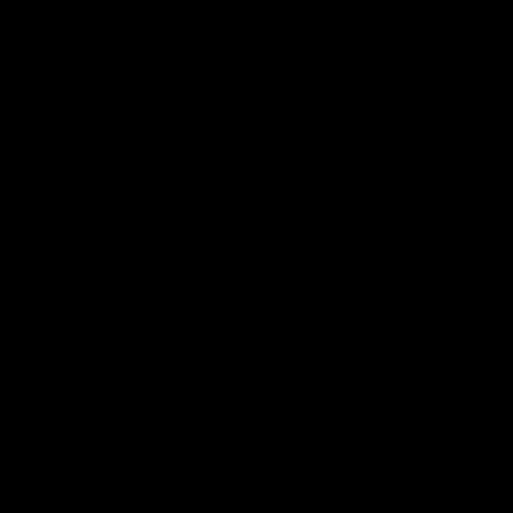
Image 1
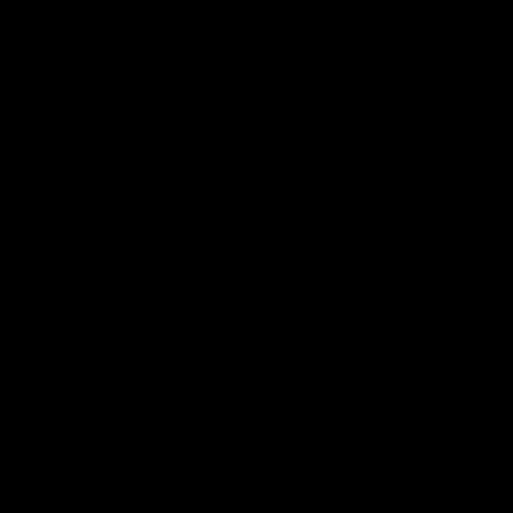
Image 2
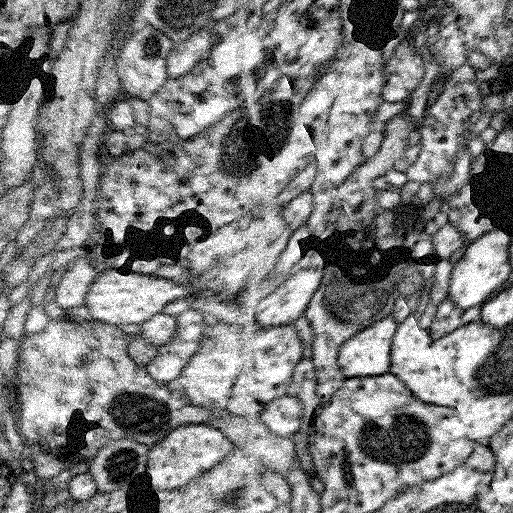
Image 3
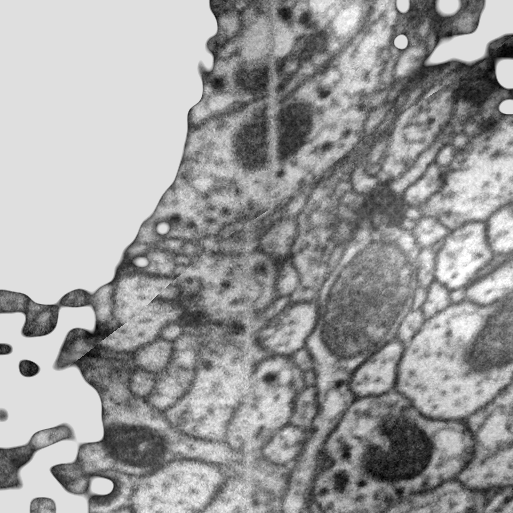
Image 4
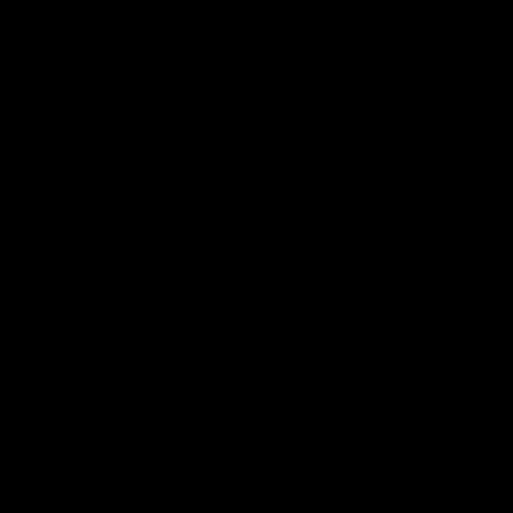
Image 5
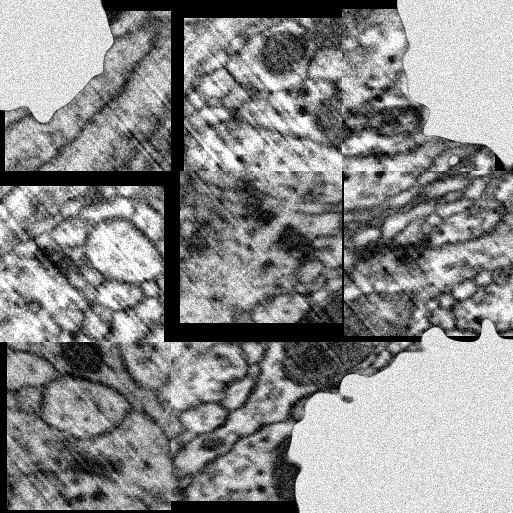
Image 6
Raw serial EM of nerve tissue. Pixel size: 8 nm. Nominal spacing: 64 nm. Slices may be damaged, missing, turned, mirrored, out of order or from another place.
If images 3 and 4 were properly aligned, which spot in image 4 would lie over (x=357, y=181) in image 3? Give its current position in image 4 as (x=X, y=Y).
(x=325, y=188)

